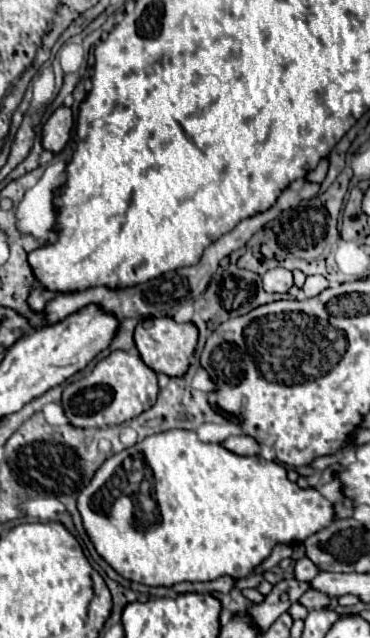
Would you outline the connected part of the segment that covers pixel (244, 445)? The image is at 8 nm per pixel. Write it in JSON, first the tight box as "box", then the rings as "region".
{"box":[223,435,259,455],"region":[[[239,435],[239,437],[227,437],[223,441],[223,447],[237,453],[237,455],[257,455],[259,453],[259,445],[253,437],[247,435]]]}

